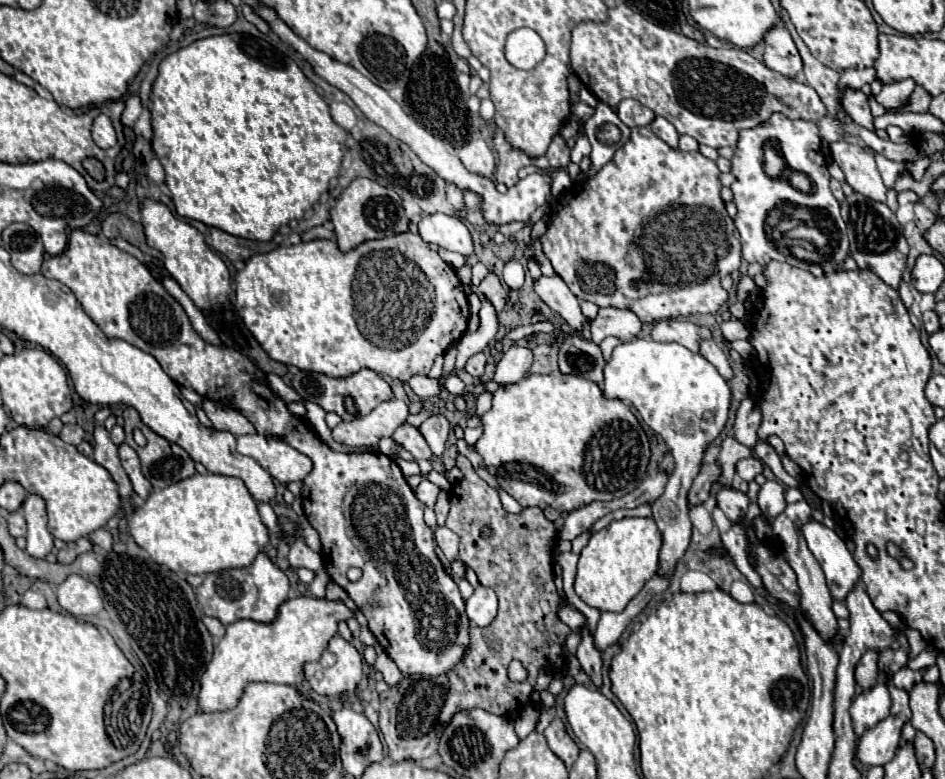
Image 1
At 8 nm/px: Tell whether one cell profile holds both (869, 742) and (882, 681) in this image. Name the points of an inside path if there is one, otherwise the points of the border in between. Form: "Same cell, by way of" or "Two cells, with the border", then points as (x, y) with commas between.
Two cells, with the border (857, 738), (860, 738), (866, 731), (869, 731), (871, 728), (874, 728), (882, 719), (885, 719), (890, 714), (890, 681)

